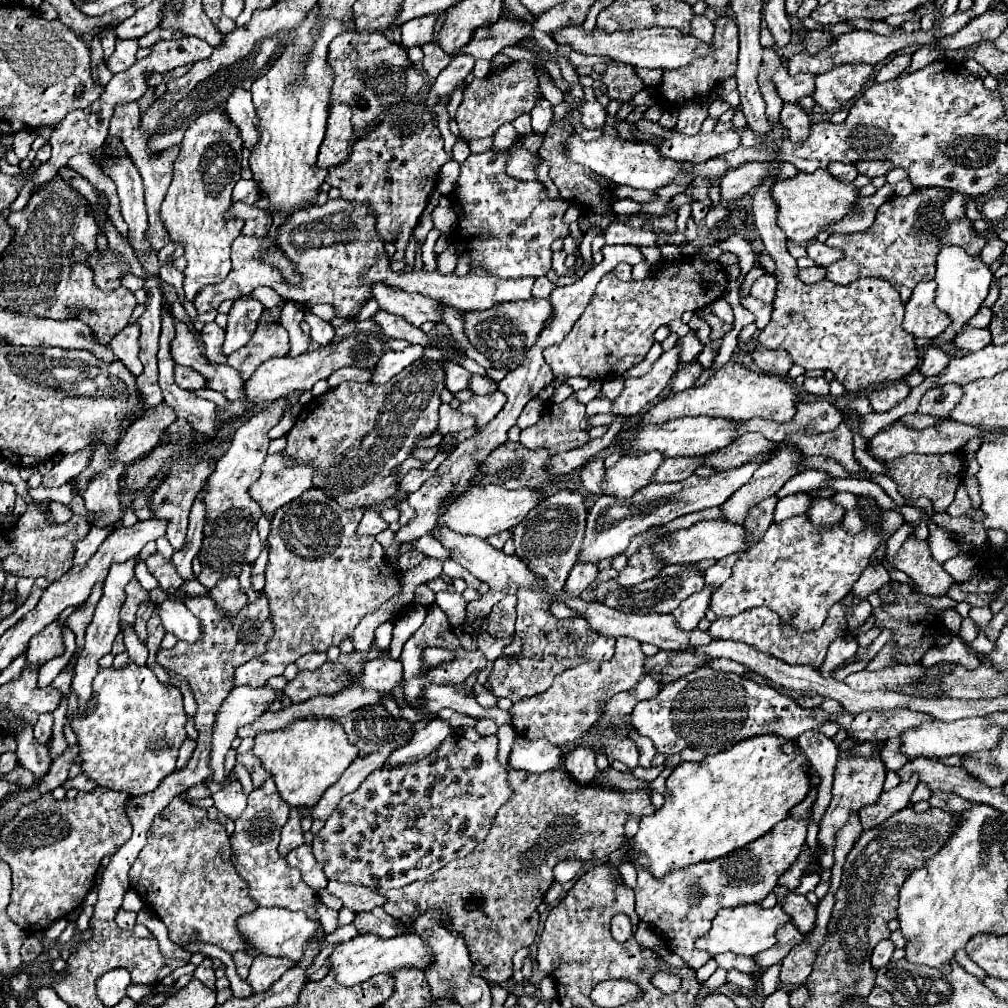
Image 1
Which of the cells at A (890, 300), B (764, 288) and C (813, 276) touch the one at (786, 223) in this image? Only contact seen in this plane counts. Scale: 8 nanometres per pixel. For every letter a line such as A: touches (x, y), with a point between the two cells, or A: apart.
A: touches (778, 211)
B: apart
C: apart

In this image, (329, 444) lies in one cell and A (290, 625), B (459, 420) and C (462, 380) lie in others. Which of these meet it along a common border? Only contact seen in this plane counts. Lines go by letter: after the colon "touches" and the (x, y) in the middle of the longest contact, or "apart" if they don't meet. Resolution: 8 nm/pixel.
A: touches (336, 500)
B: touches (438, 416)
C: touches (442, 373)

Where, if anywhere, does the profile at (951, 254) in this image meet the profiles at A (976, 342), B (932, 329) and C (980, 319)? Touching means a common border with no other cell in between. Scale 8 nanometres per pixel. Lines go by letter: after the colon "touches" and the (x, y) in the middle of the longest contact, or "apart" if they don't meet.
A: touches (957, 333)
B: touches (940, 309)
C: touches (972, 317)

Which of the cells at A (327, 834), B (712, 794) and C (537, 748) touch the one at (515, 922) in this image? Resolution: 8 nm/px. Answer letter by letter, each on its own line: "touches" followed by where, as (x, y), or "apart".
A: touches (469, 852)
B: touches (649, 815)
C: touches (532, 771)

